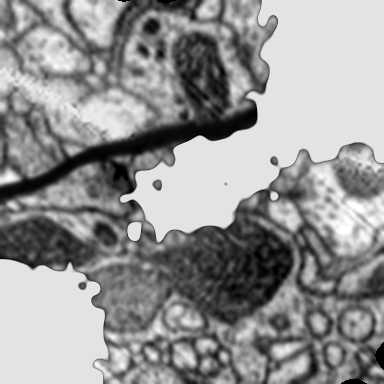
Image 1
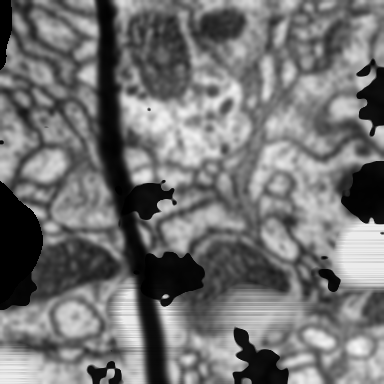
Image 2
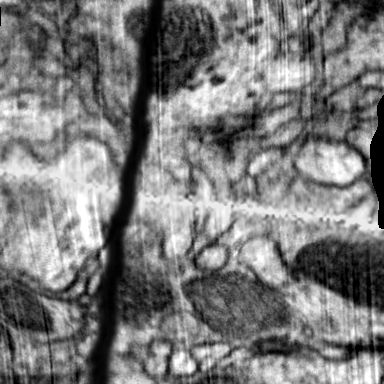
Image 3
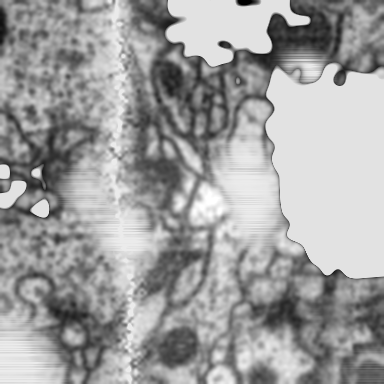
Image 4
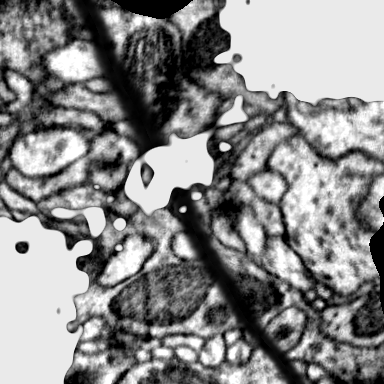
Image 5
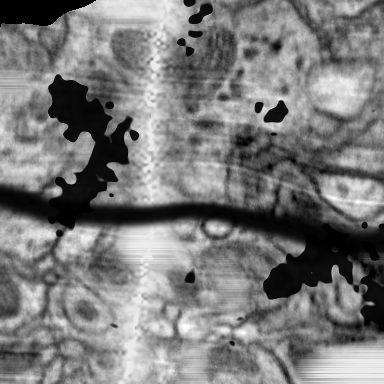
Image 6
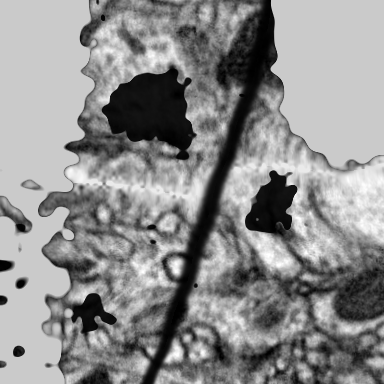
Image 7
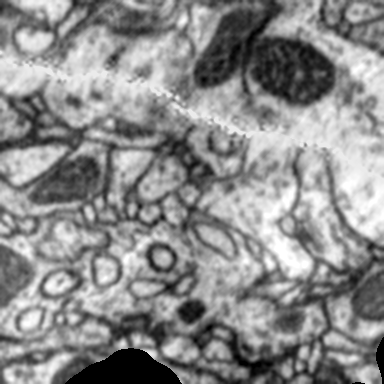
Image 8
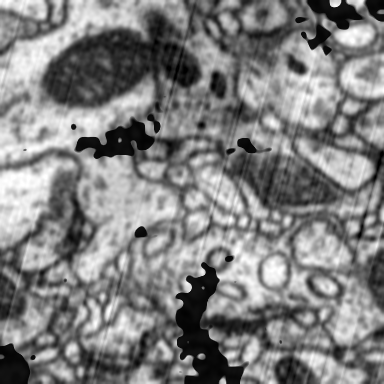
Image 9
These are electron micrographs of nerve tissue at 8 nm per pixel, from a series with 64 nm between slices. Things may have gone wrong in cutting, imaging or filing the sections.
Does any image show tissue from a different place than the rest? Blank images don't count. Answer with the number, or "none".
4

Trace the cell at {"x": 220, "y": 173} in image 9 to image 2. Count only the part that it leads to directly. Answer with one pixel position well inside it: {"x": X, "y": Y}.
{"x": 150, "y": 83}

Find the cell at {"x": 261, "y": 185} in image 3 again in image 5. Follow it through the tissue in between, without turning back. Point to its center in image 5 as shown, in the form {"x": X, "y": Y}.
{"x": 110, "y": 178}

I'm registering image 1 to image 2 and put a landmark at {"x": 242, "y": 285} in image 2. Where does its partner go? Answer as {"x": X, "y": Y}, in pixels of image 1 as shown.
{"x": 251, "y": 267}

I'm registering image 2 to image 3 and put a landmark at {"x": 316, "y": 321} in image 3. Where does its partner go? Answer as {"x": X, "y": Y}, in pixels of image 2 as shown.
{"x": 89, "y": 320}

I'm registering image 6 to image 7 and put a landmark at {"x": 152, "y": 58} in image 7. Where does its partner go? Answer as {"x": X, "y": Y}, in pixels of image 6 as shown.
{"x": 258, "y": 62}

